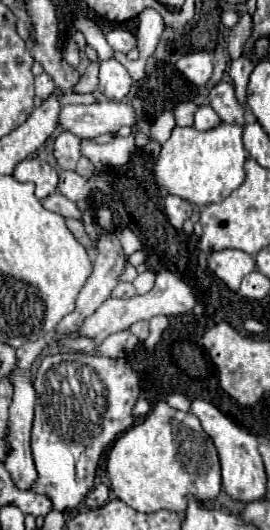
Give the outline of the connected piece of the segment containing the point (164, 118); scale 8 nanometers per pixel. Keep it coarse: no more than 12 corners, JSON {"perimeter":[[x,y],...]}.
{"perimeter":[[164,111],[151,123],[150,138],[163,144],[176,122]]}

